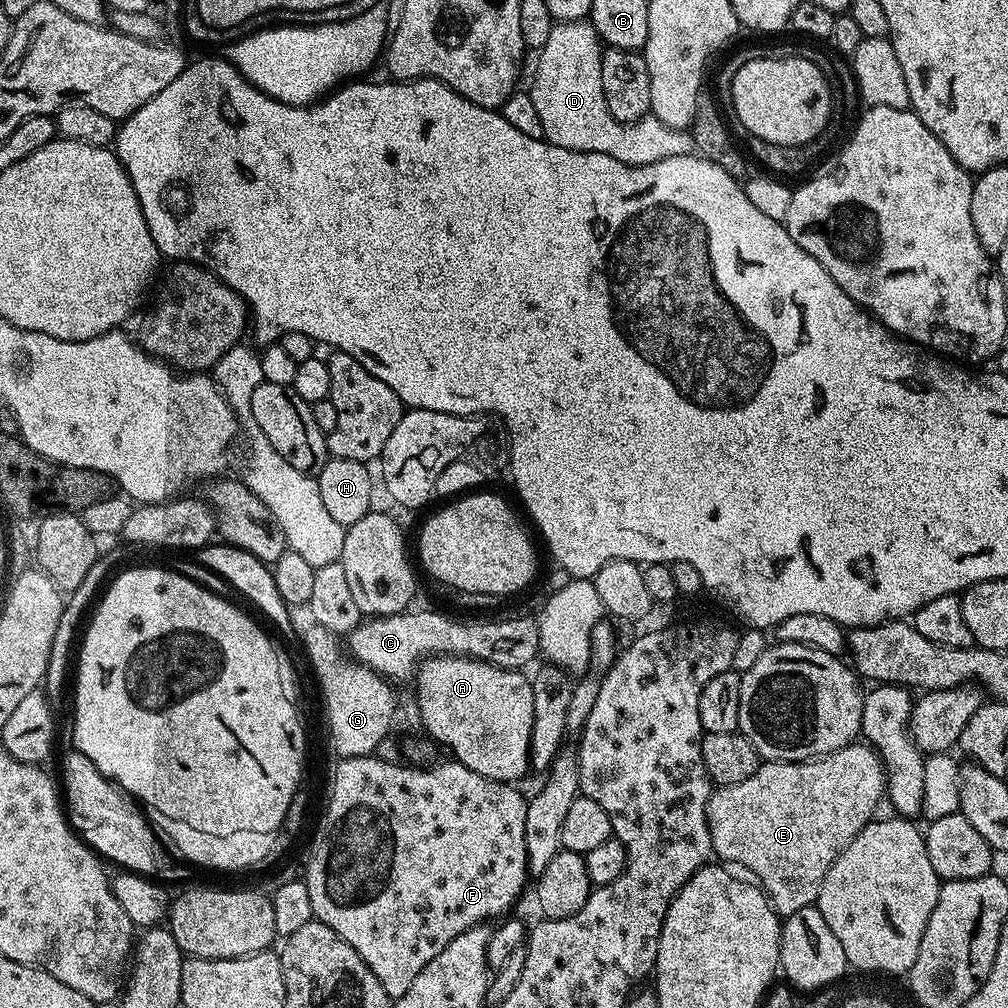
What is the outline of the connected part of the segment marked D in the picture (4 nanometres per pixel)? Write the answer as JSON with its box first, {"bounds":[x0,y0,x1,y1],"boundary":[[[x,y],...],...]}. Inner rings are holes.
{"bounds":[530,19,685,166],"boundary":[[[587,19],[565,20],[563,22],[553,23],[552,29],[550,30],[550,42],[546,42],[546,46],[539,49],[538,56],[540,56],[540,61],[538,61],[536,64],[536,77],[534,77],[532,80],[532,88],[530,87],[530,95],[532,97],[532,101],[534,102],[534,107],[538,110],[538,118],[542,121],[544,139],[547,140],[549,144],[553,144],[554,146],[562,146],[571,152],[601,152],[602,154],[610,154],[614,158],[618,158],[618,162],[626,162],[627,164],[633,164],[633,166],[653,164],[654,162],[665,160],[671,156],[685,155],[685,133],[681,131],[681,129],[668,128],[664,124],[661,124],[657,116],[649,114],[644,116],[641,120],[634,121],[632,124],[621,124],[615,120],[614,115],[610,114],[610,110],[607,109],[607,104],[604,101],[602,74],[600,73],[601,55],[602,41],[600,35],[594,30],[594,26]]]}

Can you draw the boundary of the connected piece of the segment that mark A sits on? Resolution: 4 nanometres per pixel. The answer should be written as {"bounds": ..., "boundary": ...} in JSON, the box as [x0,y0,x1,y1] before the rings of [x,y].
{"bounds":[414,654,534,782],"boundary":[[[437,654],[427,657],[414,677],[416,705],[422,714],[424,732],[447,751],[449,748],[456,755],[453,756],[455,763],[465,764],[474,770],[474,774],[482,774],[487,780],[497,782],[518,782],[516,780],[530,772],[528,751],[534,726],[534,690],[532,680],[524,675],[515,668],[499,668],[497,664],[469,656]]]}

